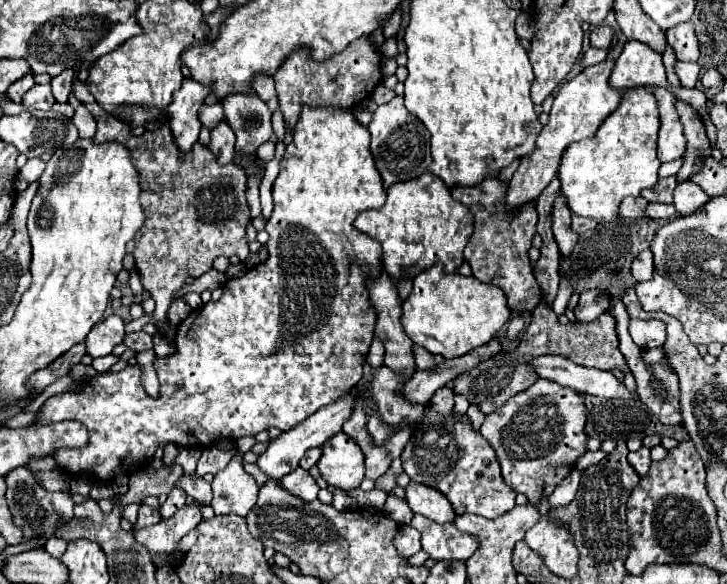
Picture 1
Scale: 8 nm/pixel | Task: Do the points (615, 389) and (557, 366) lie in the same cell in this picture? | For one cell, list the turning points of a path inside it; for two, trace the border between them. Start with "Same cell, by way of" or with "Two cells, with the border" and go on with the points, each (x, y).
Same cell, by way of (585, 375)

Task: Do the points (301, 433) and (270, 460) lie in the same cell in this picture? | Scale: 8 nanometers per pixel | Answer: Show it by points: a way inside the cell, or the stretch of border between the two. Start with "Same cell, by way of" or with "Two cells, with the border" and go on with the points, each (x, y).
Same cell, by way of (286, 446)

